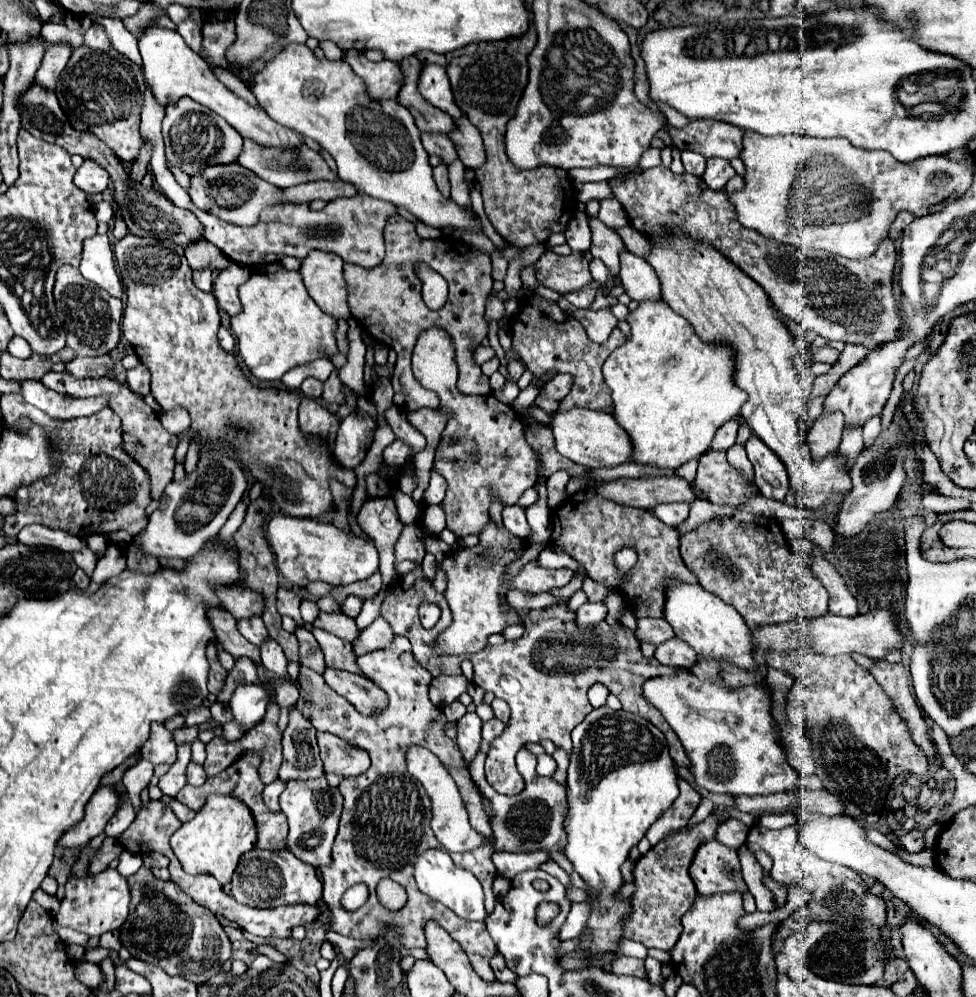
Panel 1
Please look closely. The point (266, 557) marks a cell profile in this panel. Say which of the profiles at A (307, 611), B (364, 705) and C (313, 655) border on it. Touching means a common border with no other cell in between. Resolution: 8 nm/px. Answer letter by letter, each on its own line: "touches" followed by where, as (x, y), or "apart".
A: apart
B: apart
C: touches (298, 645)

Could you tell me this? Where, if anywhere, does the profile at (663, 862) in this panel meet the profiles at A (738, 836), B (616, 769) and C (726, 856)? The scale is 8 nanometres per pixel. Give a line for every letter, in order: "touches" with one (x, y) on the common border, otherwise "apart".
A: touches (717, 828)
B: touches (624, 917)
C: touches (691, 862)

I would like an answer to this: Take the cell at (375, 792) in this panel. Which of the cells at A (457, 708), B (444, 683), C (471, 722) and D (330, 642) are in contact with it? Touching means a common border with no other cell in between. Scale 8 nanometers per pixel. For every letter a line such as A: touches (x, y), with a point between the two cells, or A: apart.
A: touches (444, 713)
B: touches (430, 697)
C: touches (461, 752)
D: touches (357, 665)

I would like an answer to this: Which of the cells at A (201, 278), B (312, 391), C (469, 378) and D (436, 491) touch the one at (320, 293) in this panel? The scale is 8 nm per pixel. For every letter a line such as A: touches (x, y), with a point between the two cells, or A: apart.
A: apart
B: apart
C: touches (346, 290)
D: apart

